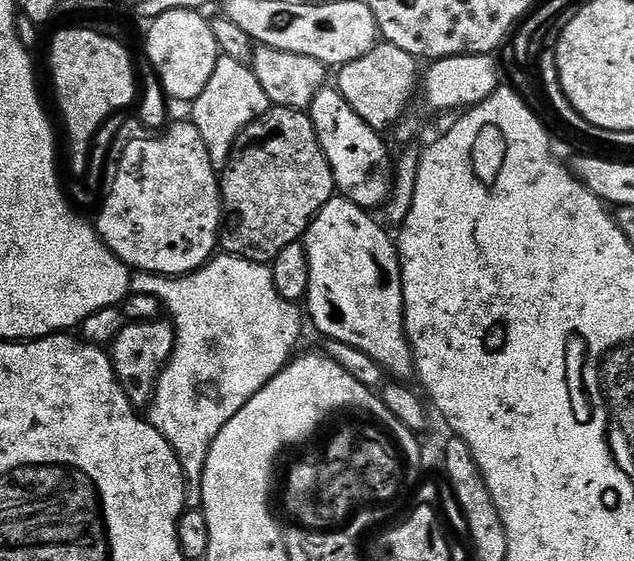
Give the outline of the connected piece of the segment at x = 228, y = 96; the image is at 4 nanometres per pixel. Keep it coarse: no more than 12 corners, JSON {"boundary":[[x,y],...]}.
{"boundary":[[218,58],[191,104],[214,168],[270,106],[250,64]]}

